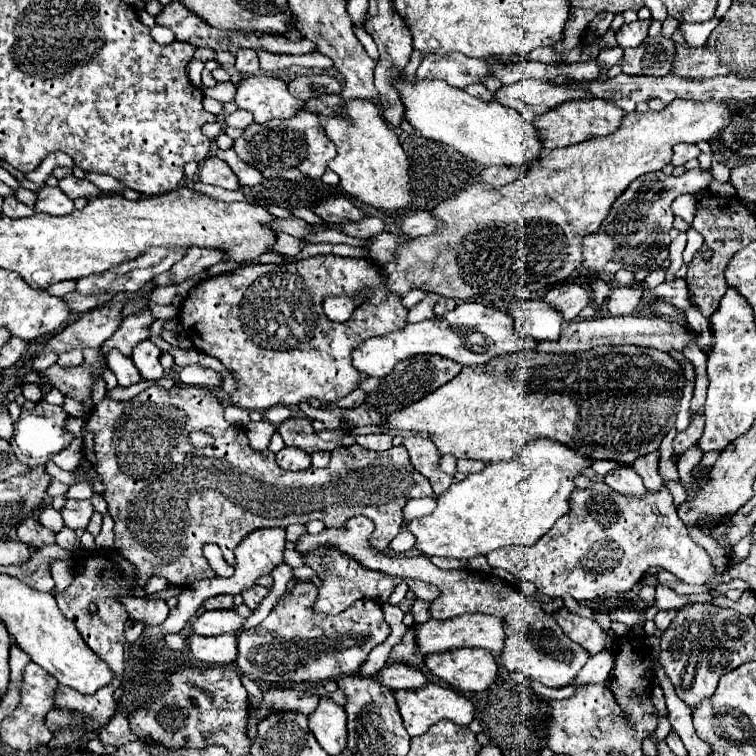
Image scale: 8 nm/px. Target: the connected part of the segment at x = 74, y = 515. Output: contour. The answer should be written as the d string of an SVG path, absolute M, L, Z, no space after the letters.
M68 500L66 506L62 508L62 518L68 528L86 530L92 514L94 514L94 508L90 500Z

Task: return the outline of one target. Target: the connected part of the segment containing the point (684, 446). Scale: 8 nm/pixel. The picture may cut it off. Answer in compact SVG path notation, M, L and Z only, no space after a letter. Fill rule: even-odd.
M702 414L694 416L690 426L684 432L678 432L678 436L674 438L674 456L682 456L690 446L698 444L702 436L702 428L704 428L704 416Z

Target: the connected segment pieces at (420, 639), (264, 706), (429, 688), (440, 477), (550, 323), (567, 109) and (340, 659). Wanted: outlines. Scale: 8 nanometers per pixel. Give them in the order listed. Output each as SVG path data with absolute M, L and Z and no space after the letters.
M464 614L444 622L430 618L428 622L418 624L414 628L414 638L418 644L418 652L422 652L422 656L450 652L456 648L484 648L494 654L500 654L504 648L504 622L496 616L486 616L486 614Z
M268 688L262 690L262 702L254 704L250 698L250 708L256 708L258 722L270 716L272 712L300 712L310 714L318 706L318 696L302 692L298 688Z
M428 682L422 688L412 688L412 690L396 690L394 692L398 712L404 720L404 728L410 736L422 736L432 724L440 720L452 720L456 724L470 724L474 718L474 706L470 700L466 700L462 694L454 692L452 688L444 688L440 684Z
M410 436L402 440L402 446L408 450L410 454L410 462L412 466L430 480L432 490L436 494L442 494L446 488L450 488L450 484L454 482L454 476L448 476L440 470L440 456L438 456L438 448L434 448L434 444L430 440L418 438L418 436Z
M526 300L518 302L512 308L512 318L516 322L516 332L526 338L542 340L558 340L562 328L562 314L556 312L542 300Z
M600 98L586 100L586 102L572 100L572 102L560 104L558 108L552 108L548 112L544 112L542 116L538 116L534 120L534 128L538 130L542 144L548 150L554 150L554 148L572 146L572 144L578 144L578 142L584 142L584 140L590 140L596 136L608 136L620 128L622 116L624 116L624 112L614 102L608 102L608 100L600 100Z
M298 582L296 588L278 600L270 616L256 628L242 630L238 636L236 666L252 680L266 682L318 682L360 668L370 650L390 636L382 608L374 600L358 600L338 616L314 612L316 586Z

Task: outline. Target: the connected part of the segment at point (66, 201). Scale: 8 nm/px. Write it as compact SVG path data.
M44 186L38 192L36 212L50 216L68 216L70 212L74 212L74 202L58 186Z

